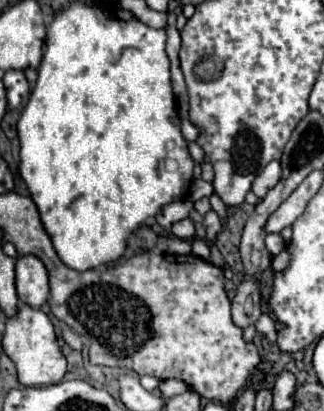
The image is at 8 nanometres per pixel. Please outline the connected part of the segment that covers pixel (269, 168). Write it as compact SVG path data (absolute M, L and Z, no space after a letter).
M272 161L264 167L264 171L254 179L252 183L252 191L256 197L266 197L266 193L280 181L282 177L282 169L280 169L280 163L278 161Z

